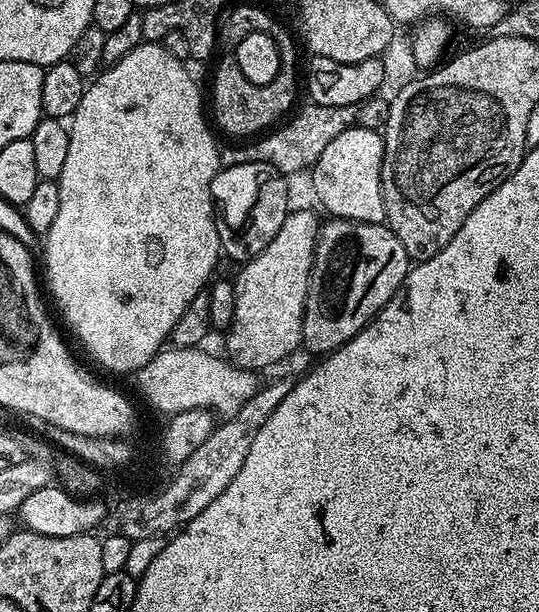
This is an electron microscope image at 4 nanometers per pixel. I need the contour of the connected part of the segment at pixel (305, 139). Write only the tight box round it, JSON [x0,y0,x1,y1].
[221,101,359,177]

